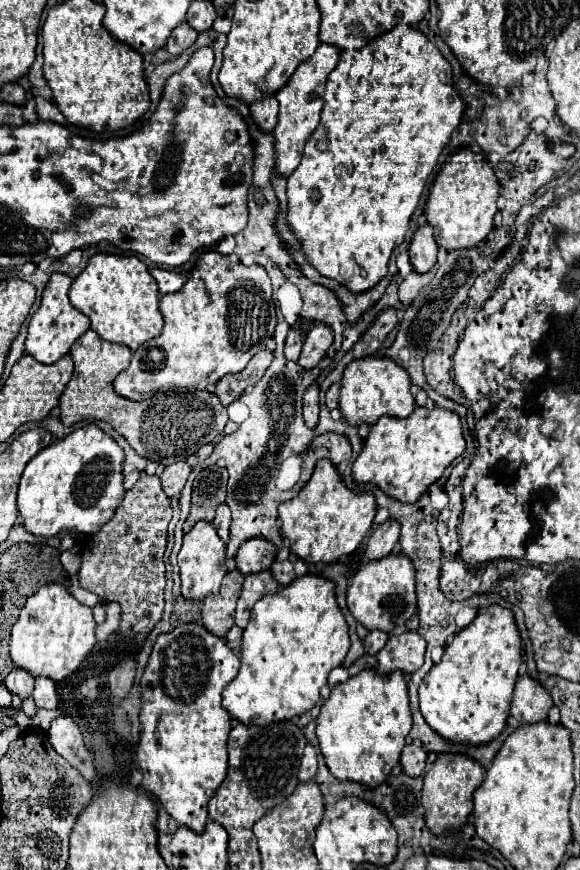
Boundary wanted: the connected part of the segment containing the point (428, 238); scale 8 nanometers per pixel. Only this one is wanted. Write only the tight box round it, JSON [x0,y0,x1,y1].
[408,224,438,272]

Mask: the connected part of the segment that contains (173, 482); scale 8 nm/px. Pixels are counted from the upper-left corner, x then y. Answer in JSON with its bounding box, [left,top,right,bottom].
[162,460,190,498]

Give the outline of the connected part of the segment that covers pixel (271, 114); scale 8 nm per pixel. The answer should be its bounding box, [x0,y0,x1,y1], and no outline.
[250,96,278,130]

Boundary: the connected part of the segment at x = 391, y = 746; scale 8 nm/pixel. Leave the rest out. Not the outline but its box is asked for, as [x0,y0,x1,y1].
[316,670,412,788]

